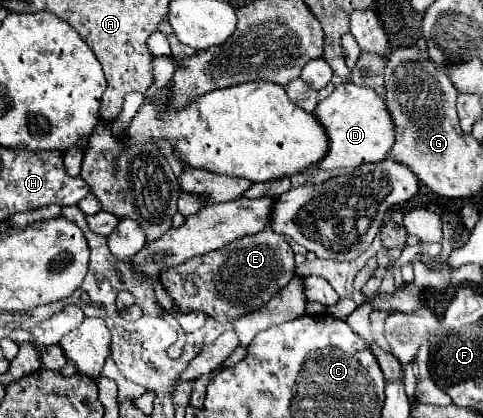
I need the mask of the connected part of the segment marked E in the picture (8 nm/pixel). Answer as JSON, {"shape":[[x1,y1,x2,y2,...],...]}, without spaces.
{"shape":[[265,228,253,236,233,240,221,250,195,256,175,268,161,272,165,290,173,296,181,312,205,312,219,322,231,322,253,310,259,310,277,290,295,276,293,250,285,236]]}

